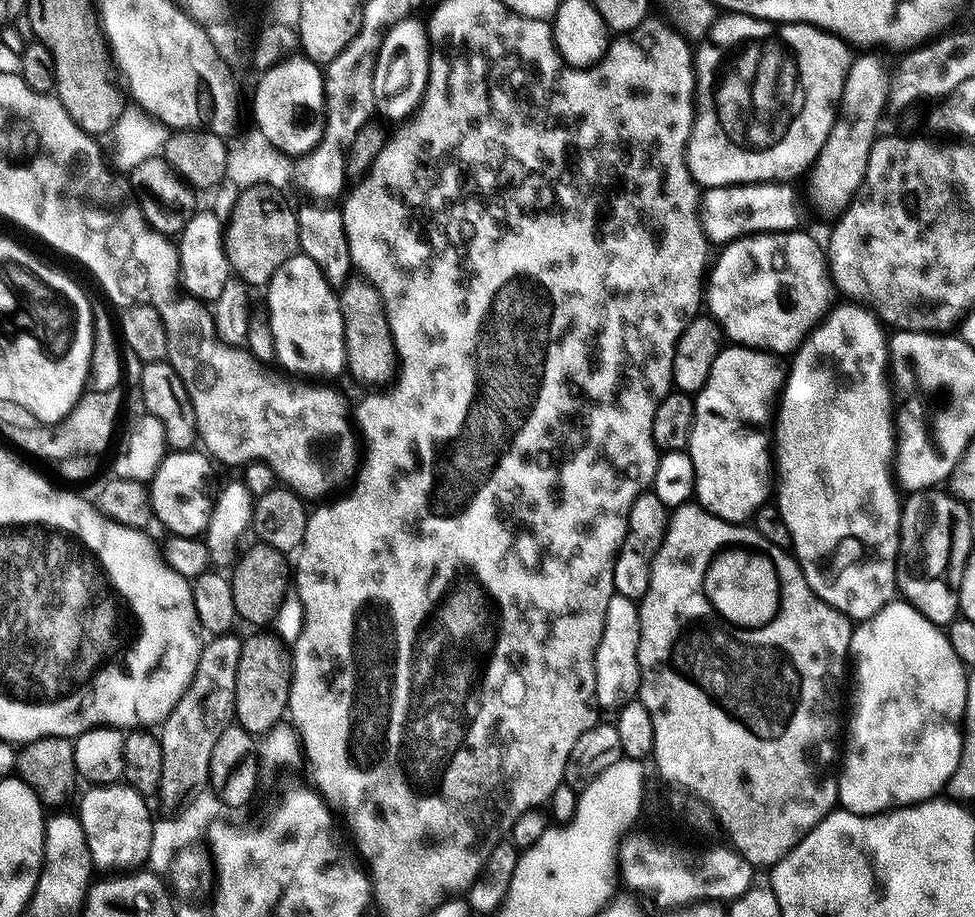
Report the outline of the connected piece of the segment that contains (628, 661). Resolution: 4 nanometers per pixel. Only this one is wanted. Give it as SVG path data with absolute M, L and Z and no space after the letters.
M613 594L606 602L606 622L596 651L596 702L601 709L620 709L637 699L640 691L638 642L640 641L640 610L637 601Z

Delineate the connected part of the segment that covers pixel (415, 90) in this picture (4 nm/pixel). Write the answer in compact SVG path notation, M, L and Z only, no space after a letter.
M407 18L397 22L384 36L374 66L373 86L375 111L395 122L404 122L420 106L428 85L430 45L425 21Z

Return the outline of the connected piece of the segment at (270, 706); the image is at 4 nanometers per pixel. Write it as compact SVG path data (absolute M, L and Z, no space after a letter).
M268 630L253 631L253 636L244 636L240 641L240 653L238 654L238 674L236 675L236 691L234 693L234 704L236 700L236 712L234 708L234 720L240 727L253 734L267 734L270 729L275 728L277 724L285 719L288 712L288 699L290 698L290 686L292 685L292 654L289 645L280 639L276 634Z

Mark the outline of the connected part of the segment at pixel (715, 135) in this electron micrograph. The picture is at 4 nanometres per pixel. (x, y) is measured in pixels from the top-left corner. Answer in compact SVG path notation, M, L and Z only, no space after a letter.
M740 12L717 15L694 52L696 90L686 153L693 180L710 189L727 188L730 184L792 182L795 176L803 177L836 122L843 84L853 59L853 49L845 40L813 24L760 20Z

